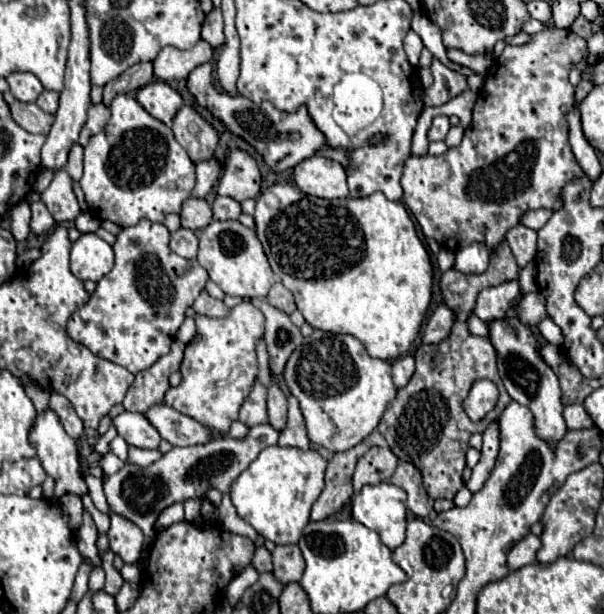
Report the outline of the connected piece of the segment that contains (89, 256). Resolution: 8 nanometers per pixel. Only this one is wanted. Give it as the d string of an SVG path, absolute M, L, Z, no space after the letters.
M84 233L72 245L70 251L70 269L72 273L86 281L100 281L114 265L114 251L112 247L94 233Z

